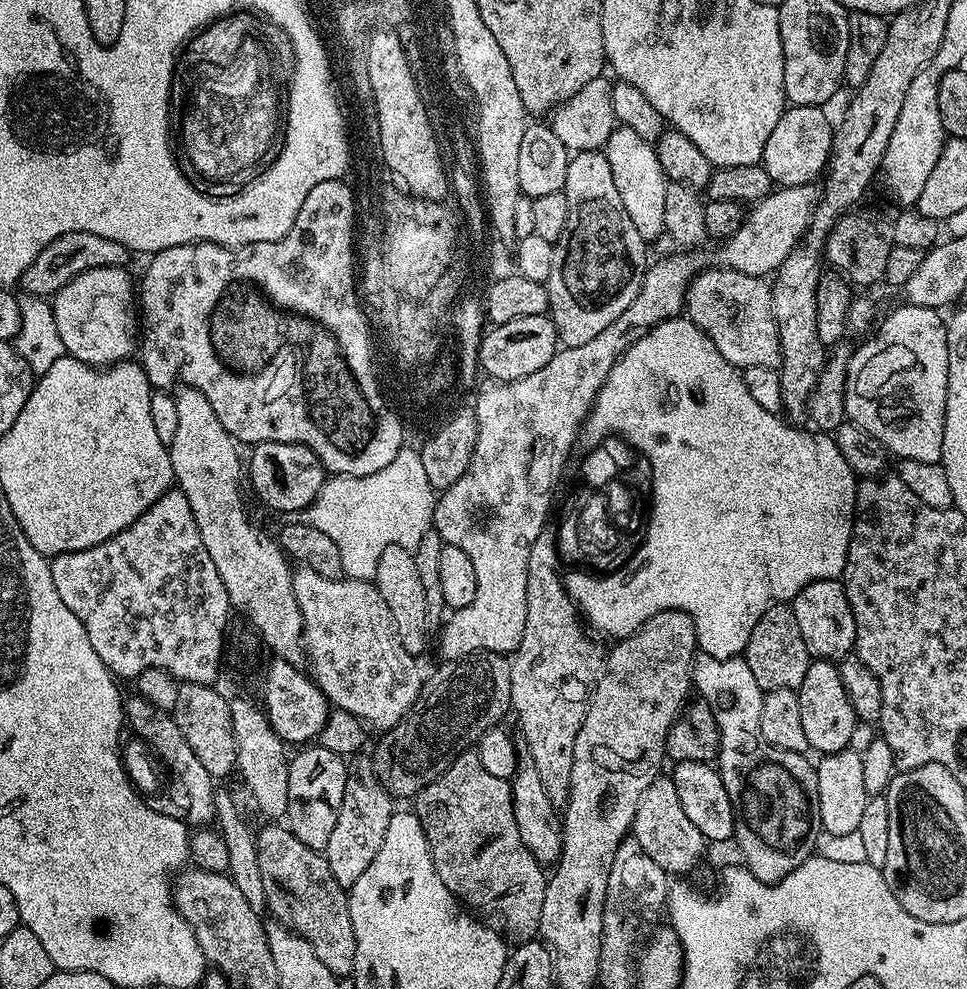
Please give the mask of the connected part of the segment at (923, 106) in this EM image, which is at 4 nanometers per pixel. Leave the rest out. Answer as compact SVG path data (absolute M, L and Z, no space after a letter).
M909 94L906 102L902 102L902 110L898 113L894 134L890 134L882 165L882 180L884 176L889 194L900 206L916 205L918 194L922 194L922 189L926 187L926 178L930 178L930 170L934 170L946 143L942 113L938 111L938 98L934 94L916 95Z

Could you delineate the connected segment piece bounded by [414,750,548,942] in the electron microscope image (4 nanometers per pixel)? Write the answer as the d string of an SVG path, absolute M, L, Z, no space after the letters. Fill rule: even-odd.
M465 750L457 754L452 759L451 764L440 773L436 779L432 780L414 797L414 811L416 817L422 822L422 830L426 834L426 842L430 846L430 858L434 862L434 870L438 874L438 878L442 878L442 882L451 892L456 895L457 900L461 904L467 906L483 923L488 927L499 932L501 936L512 942L523 942L533 939L539 933L540 919L542 918L542 898L546 898L546 879L545 869L530 854L530 850L526 850L526 846L522 842L522 834L518 834L518 822L514 820L514 806L512 805L512 785L508 780L502 778L494 778L494 774L489 774L482 766L482 762L478 758L475 750Z

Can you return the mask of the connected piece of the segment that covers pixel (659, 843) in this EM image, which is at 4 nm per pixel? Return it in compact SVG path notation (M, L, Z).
M668 774L657 776L654 782L650 782L650 786L646 786L642 798L638 798L638 810L634 814L631 835L638 846L642 846L646 854L654 858L658 866L674 876L692 869L706 847L703 834L691 823L679 805L674 782Z

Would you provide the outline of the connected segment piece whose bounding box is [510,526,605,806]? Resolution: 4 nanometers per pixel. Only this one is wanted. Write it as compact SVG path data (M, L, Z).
M544 527L538 535L531 537L530 558L528 559L528 569L526 570L526 630L522 630L522 638L515 652L510 656L510 698L512 699L511 711L516 712L516 720L520 723L520 732L524 735L526 751L534 758L534 766L538 766L538 774L542 774L542 786L546 786L546 794L557 806L567 805L568 794L572 791L570 782L570 770L574 766L574 738L578 738L578 730L586 718L588 703L592 700L592 692L596 689L596 683L600 681L600 674L604 671L605 657L600 656L600 648L584 633L585 625L578 615L578 609L564 587L562 579L562 569L560 566L560 556L556 553L556 532L551 527Z

